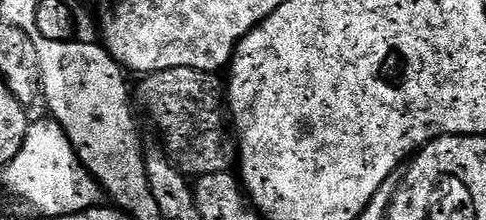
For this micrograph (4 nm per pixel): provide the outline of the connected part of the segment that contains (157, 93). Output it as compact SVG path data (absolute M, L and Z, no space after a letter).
M180 67L153 71L140 82L141 88L135 91L136 102L138 99L150 121L157 123L165 154L186 177L234 170L239 143L227 122L227 87L220 74Z

